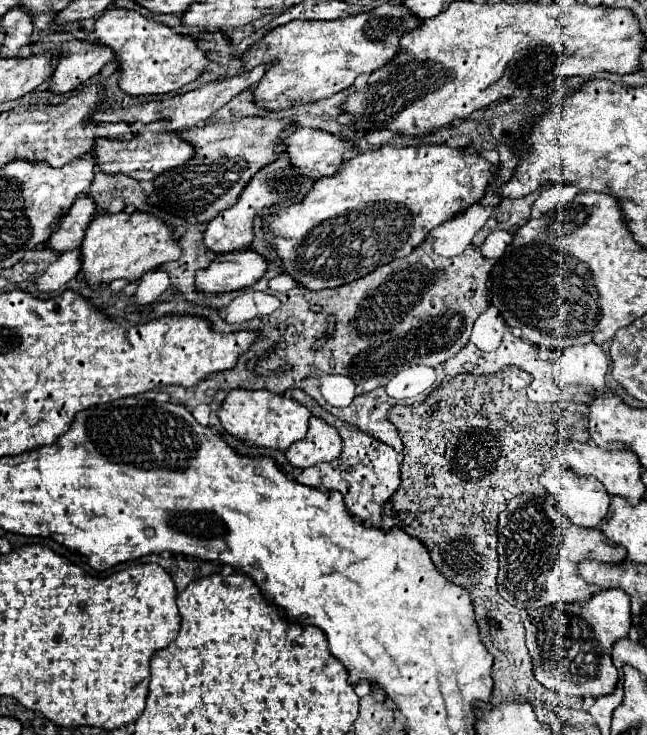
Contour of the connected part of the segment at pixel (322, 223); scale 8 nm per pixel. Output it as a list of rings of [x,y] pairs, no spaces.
[[[447,142],[401,148],[381,146],[353,156],[339,172],[317,180],[301,204],[279,210],[269,222],[269,242],[283,258],[283,272],[291,274],[301,286],[309,290],[337,288],[359,280],[395,258],[409,256],[435,226],[479,202],[485,196],[491,176],[493,164],[481,154],[469,154],[467,148],[453,148]]]

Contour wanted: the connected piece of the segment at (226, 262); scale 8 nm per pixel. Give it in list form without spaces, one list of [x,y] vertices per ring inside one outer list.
[[[253,250],[217,254],[209,268],[197,272],[197,290],[205,294],[233,292],[253,286],[269,270],[269,260]]]

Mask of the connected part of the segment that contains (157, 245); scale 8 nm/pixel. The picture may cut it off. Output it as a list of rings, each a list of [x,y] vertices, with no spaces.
[[[123,210],[117,214],[107,212],[93,218],[81,244],[81,256],[83,256],[81,270],[89,284],[113,282],[117,278],[127,278],[133,282],[139,280],[145,272],[177,260],[177,256],[181,256],[181,248],[177,248],[173,228],[167,226],[161,218],[147,212],[127,214]]]

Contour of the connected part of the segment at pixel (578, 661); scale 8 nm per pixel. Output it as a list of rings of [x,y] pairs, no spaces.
[[[619,588],[597,592],[585,604],[555,604],[537,608],[525,620],[527,648],[533,658],[533,672],[539,684],[567,696],[603,696],[615,690],[619,672],[611,662],[615,640],[631,628],[629,596]]]

